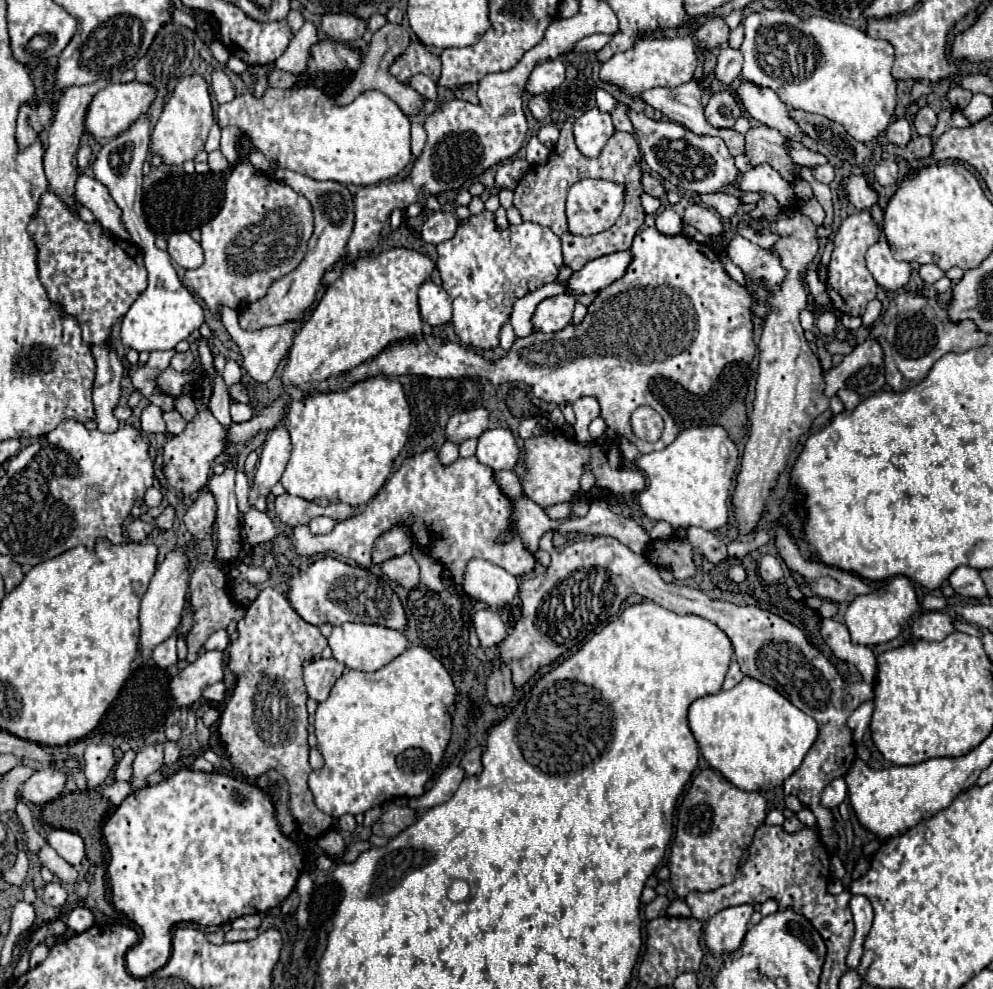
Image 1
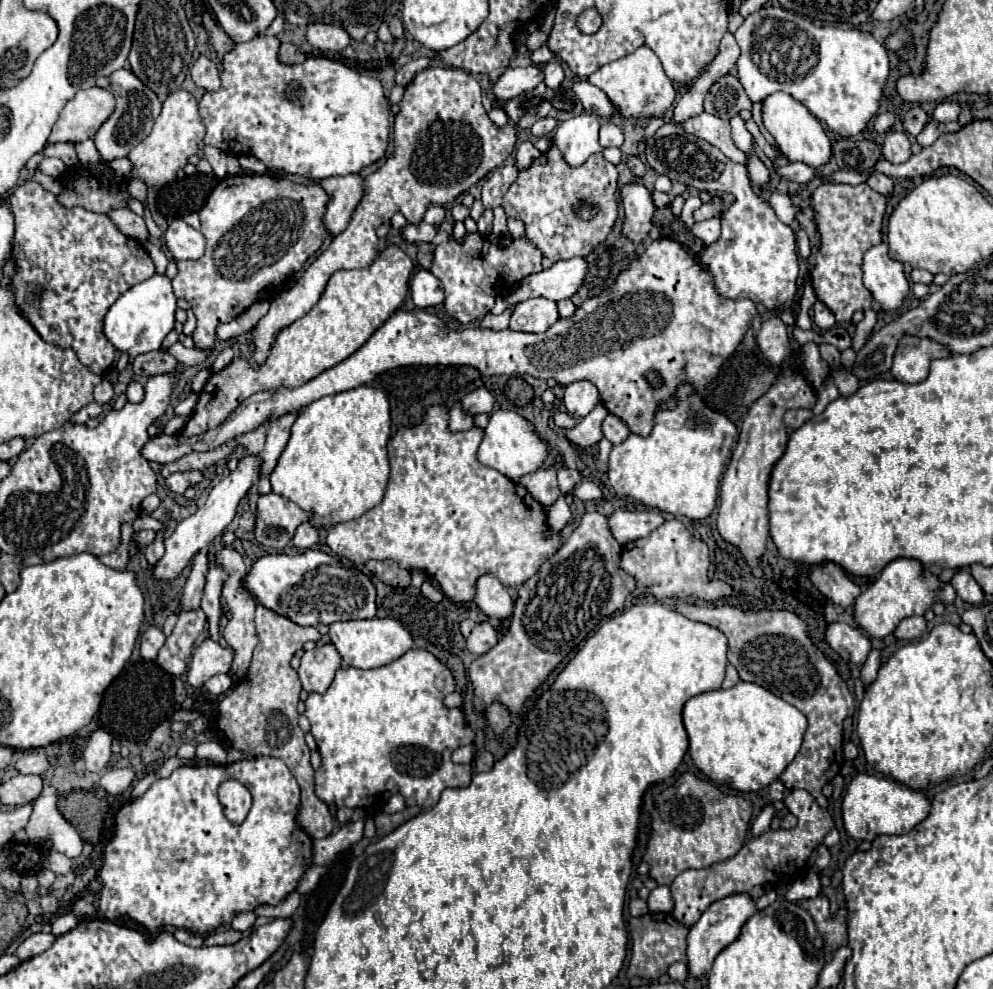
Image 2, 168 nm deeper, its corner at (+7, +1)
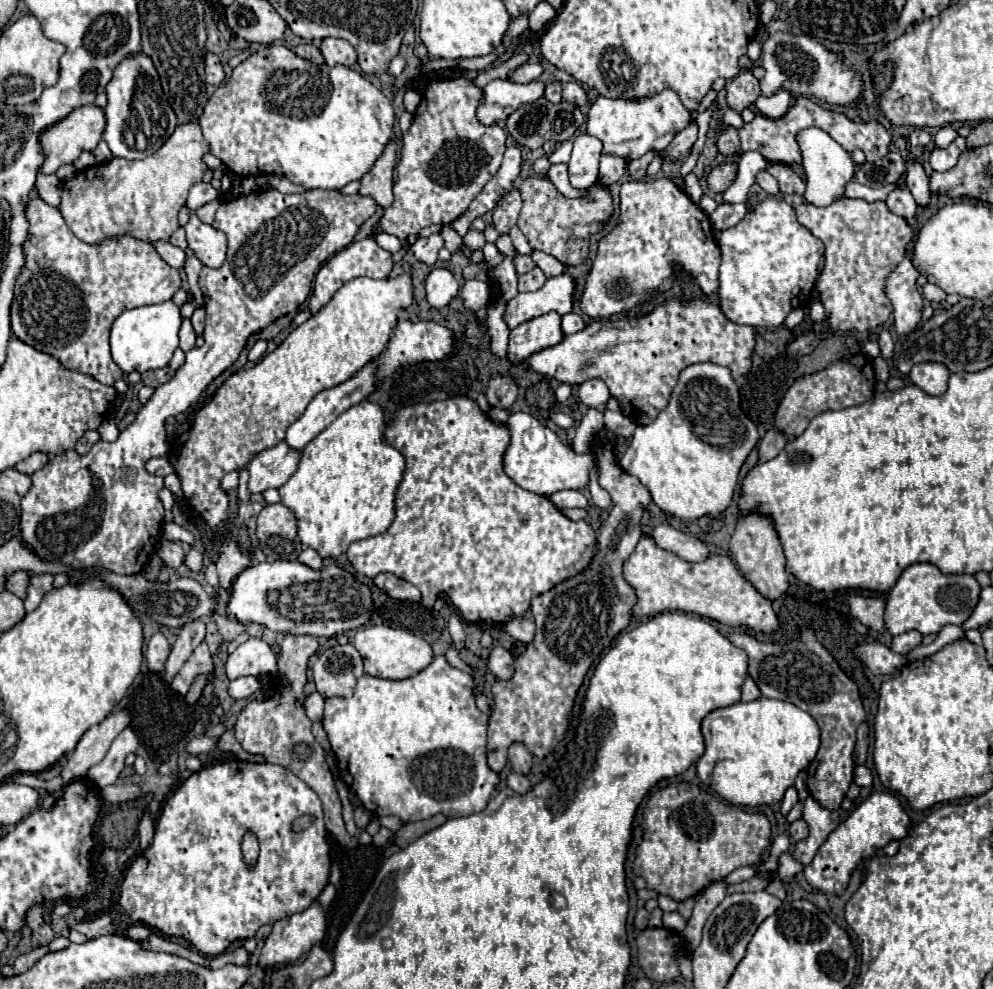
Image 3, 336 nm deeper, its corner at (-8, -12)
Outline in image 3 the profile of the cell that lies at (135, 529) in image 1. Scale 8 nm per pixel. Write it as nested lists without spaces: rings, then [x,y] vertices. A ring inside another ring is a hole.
[[[162,540],[162,542],[160,542],[160,548],[158,548],[158,554],[160,554],[160,558],[164,560],[164,564],[166,564],[168,568],[174,568],[174,570],[184,562],[184,550],[182,550],[182,546],[176,544],[176,542]]]

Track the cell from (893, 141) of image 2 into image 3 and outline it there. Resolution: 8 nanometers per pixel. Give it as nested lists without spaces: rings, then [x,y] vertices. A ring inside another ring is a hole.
[[[910,152],[906,158],[906,188],[912,192],[916,202],[920,206],[928,206],[930,202],[930,190],[928,190],[928,176],[924,172],[924,166],[918,162],[918,158]]]

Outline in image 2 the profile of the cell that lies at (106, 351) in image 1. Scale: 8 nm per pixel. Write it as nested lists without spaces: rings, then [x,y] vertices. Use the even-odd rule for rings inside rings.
[[[101,381],[97,387],[95,387],[95,399],[101,399],[103,403],[105,401],[111,401],[113,399],[113,385],[109,381]]]

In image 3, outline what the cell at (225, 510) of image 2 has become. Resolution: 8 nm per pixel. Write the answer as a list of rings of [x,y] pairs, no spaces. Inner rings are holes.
[[[280,442],[272,450],[264,450],[264,454],[258,454],[248,466],[250,494],[262,494],[268,488],[280,488],[296,472],[298,458],[300,452],[290,450],[286,442]]]

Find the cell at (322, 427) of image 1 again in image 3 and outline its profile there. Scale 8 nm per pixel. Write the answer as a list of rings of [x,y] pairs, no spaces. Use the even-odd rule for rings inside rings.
[[[362,400],[344,414],[340,414],[328,428],[324,428],[300,452],[300,462],[290,480],[278,488],[282,504],[288,506],[298,518],[298,538],[304,546],[314,548],[322,558],[336,558],[356,542],[388,530],[396,518],[396,492],[404,474],[404,456],[386,444],[386,414],[382,406]]]

